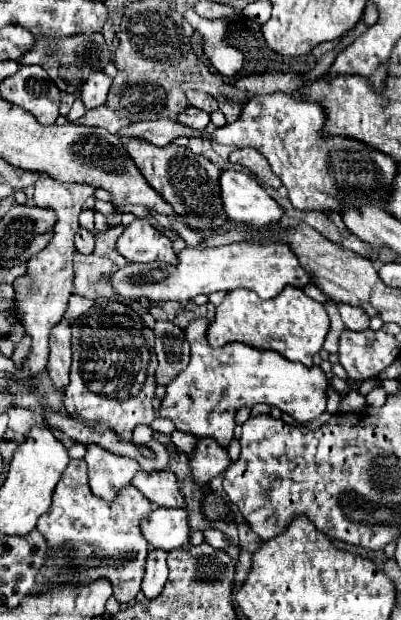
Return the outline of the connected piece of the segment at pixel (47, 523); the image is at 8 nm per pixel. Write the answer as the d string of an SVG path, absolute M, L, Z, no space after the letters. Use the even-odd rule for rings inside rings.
M71 459L57 483L49 513L37 521L37 529L47 539L55 555L49 555L49 561L43 565L35 589L59 583L89 583L93 579L107 577L113 583L113 597L117 601L127 603L135 599L141 591L145 557L149 553L149 545L141 533L141 517L149 517L151 511L151 501L133 485L123 487L115 503L107 503L93 495L87 485L85 461ZM63 545L71 545L73 553L61 551Z

